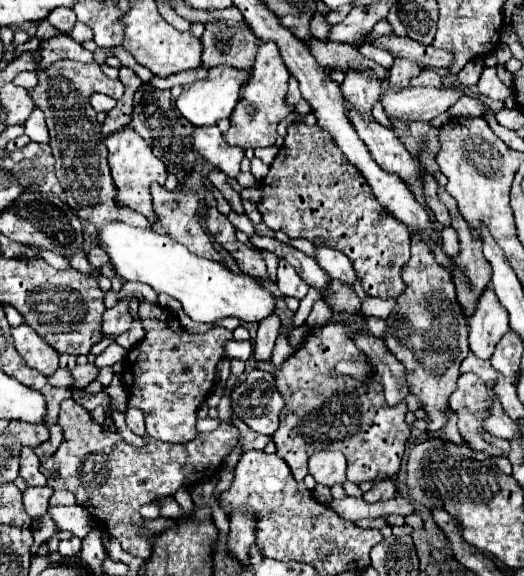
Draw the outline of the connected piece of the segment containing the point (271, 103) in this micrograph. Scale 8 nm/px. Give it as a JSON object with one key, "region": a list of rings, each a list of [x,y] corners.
{"region":[[[272,41],[260,43],[254,65],[250,69],[250,79],[244,85],[244,93],[230,117],[230,131],[224,135],[228,145],[236,145],[242,149],[258,149],[258,147],[274,145],[278,123],[292,113],[292,107],[284,103],[288,79],[290,79],[290,73],[282,63],[278,45]]]}

